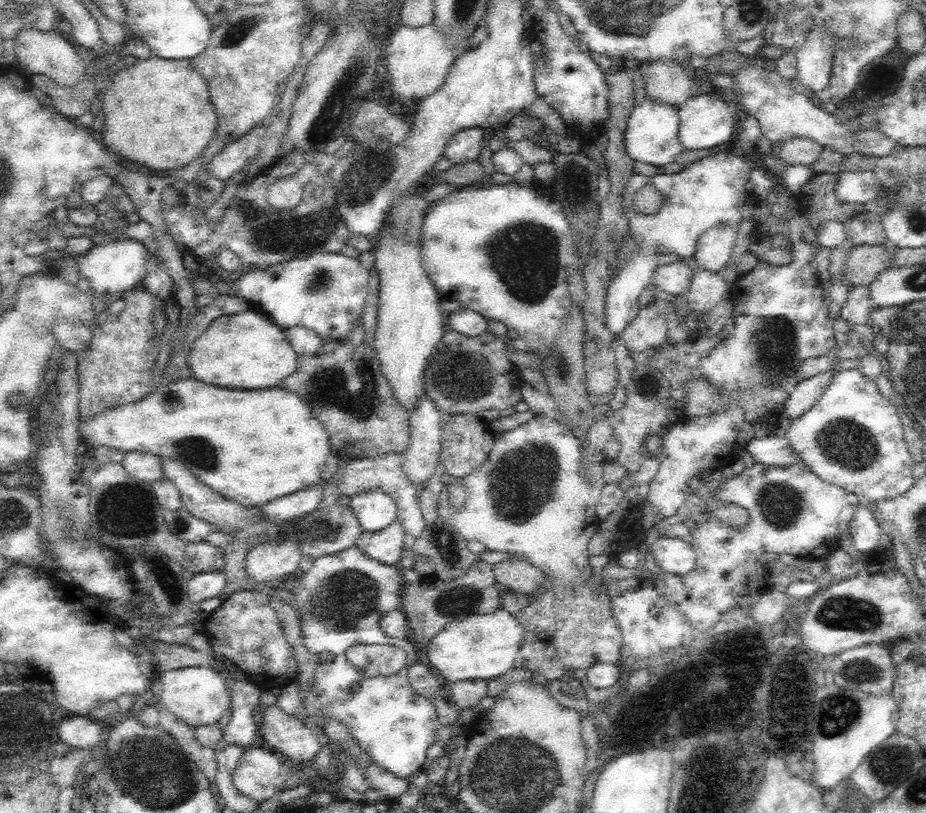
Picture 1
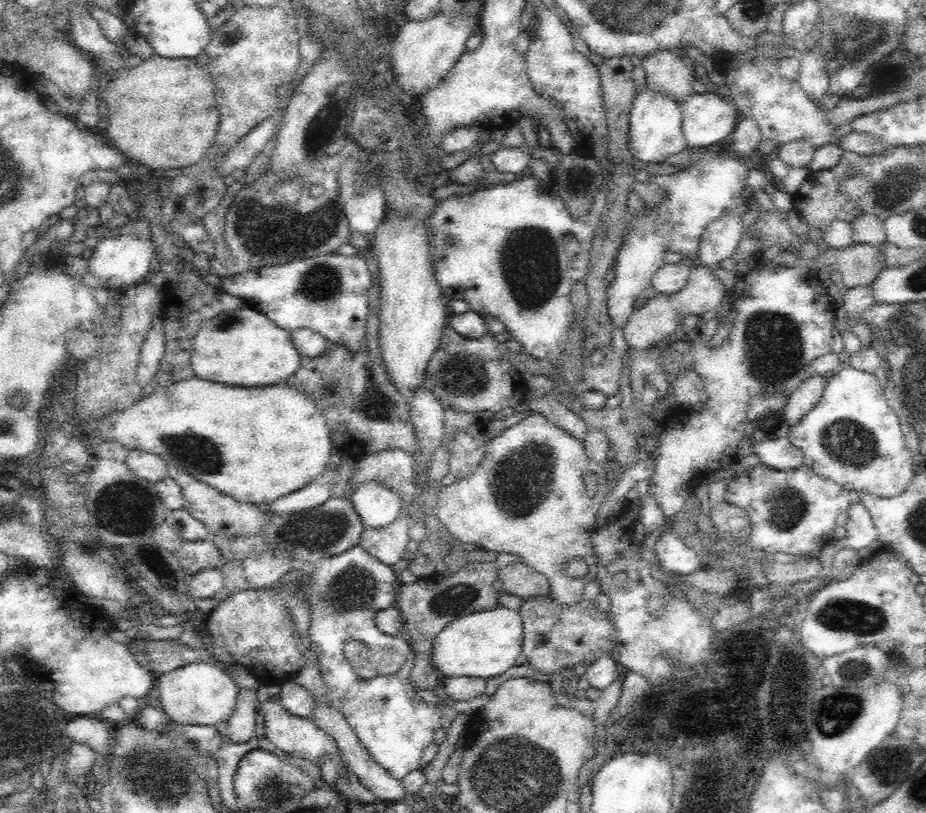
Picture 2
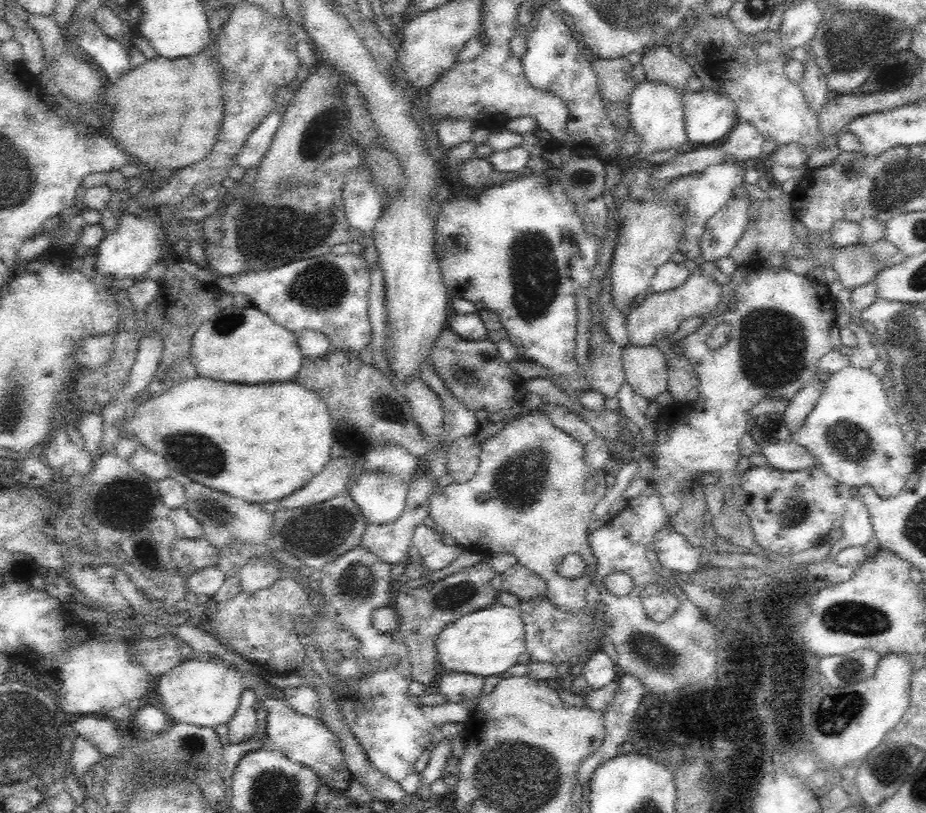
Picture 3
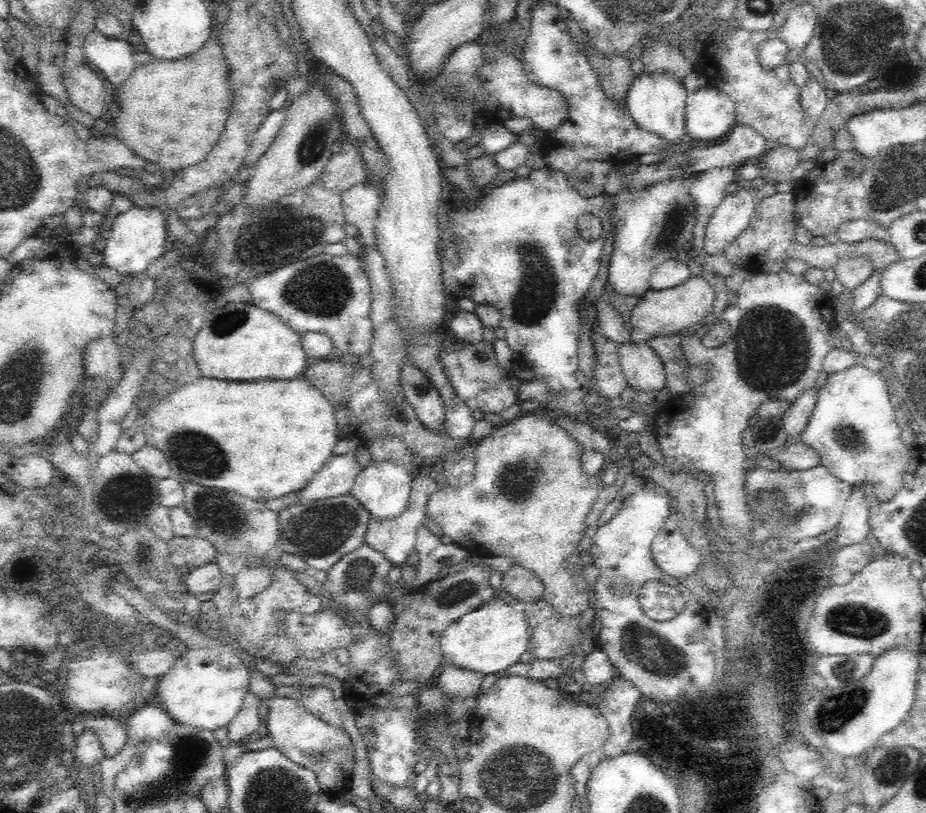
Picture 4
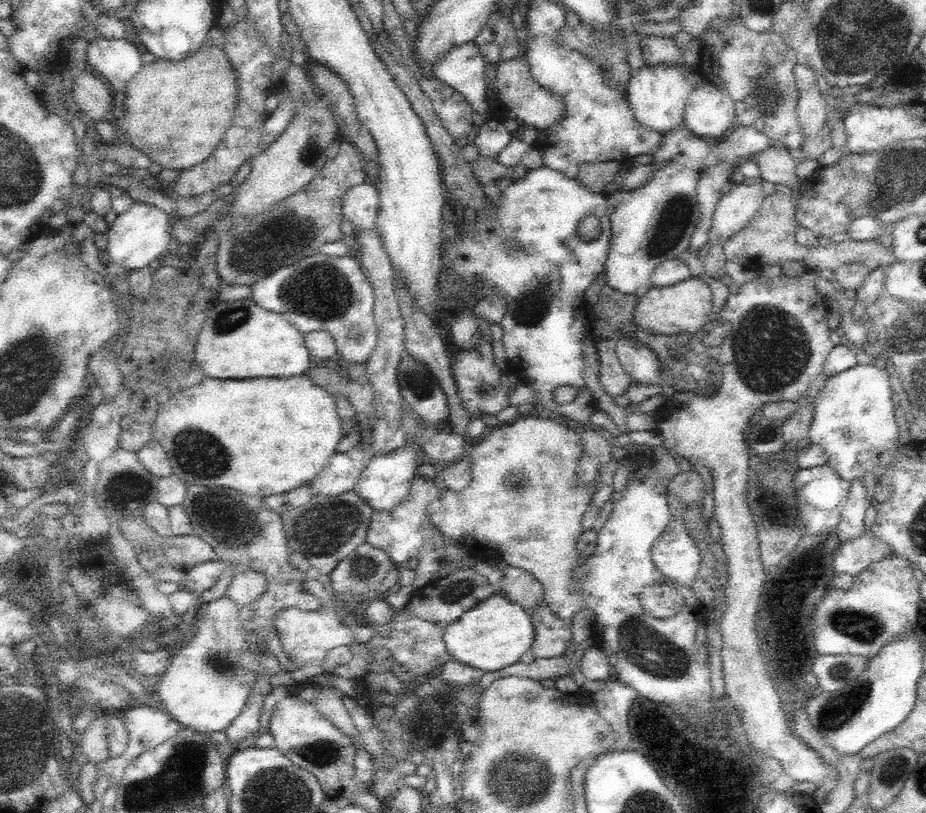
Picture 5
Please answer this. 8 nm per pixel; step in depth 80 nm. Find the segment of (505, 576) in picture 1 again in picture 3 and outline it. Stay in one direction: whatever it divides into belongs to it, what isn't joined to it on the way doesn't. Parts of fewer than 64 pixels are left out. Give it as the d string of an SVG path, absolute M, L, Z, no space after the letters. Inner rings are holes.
M522 564L508 568L502 576L502 591L516 594L520 600L528 600L540 595L544 595L547 584L544 579L534 572L528 571Z

